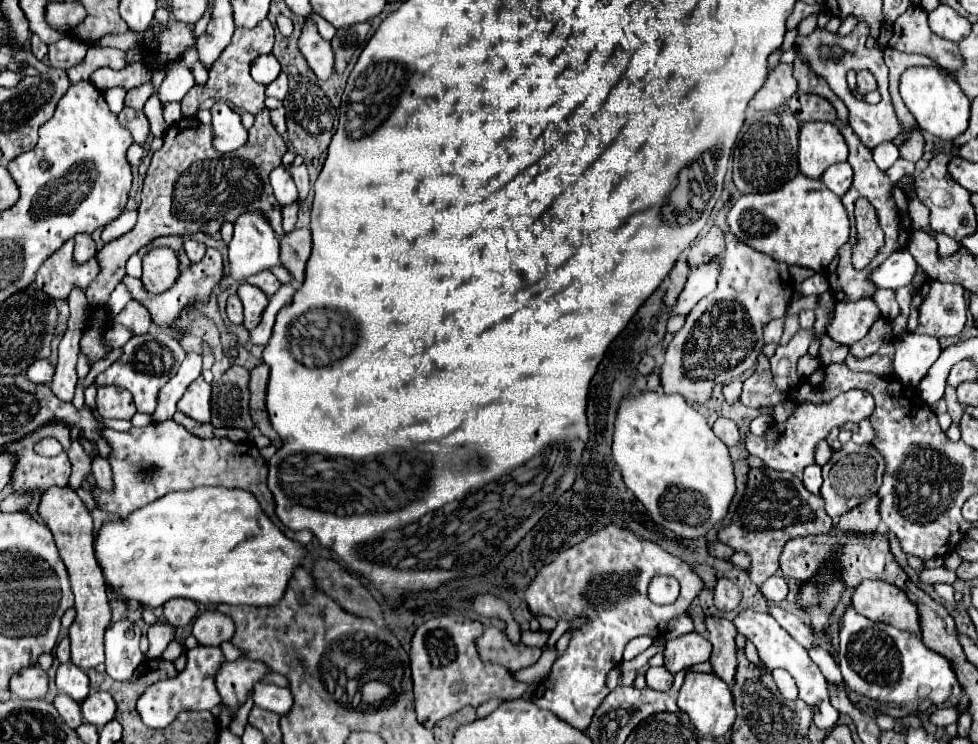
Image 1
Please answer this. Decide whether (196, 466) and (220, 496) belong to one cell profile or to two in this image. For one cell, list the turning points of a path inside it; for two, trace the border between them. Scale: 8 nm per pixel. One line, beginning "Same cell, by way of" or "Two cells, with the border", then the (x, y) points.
Two cells, with the border (154, 501), (173, 492), (191, 491), (201, 486), (220, 486), (235, 490), (245, 489), (256, 497), (260, 507), (270, 519)

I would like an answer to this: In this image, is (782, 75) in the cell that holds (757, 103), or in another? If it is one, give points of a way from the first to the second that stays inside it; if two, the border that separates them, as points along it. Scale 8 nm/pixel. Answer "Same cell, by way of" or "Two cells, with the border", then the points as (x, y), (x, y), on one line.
Same cell, by way of (772, 80)

